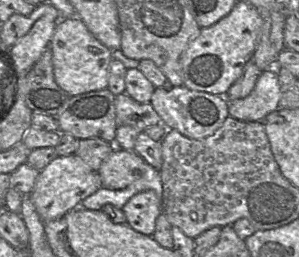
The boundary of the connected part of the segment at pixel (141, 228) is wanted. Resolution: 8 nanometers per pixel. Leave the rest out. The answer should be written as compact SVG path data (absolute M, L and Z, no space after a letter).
M145 190L131 197L121 210L128 226L143 235L152 236L156 219L162 213L162 198L153 190Z

